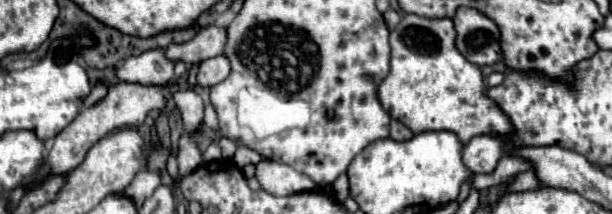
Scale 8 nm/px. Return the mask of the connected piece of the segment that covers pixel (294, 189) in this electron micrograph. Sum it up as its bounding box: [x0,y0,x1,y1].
[256,159,316,197]

